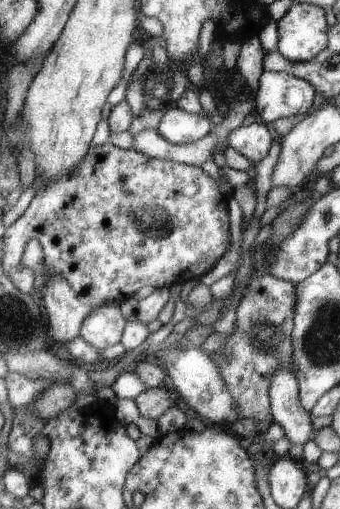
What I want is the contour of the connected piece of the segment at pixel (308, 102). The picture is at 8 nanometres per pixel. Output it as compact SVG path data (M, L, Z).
M265 70L257 93L258 111L266 124L279 119L307 115L316 105L318 88L290 73Z

